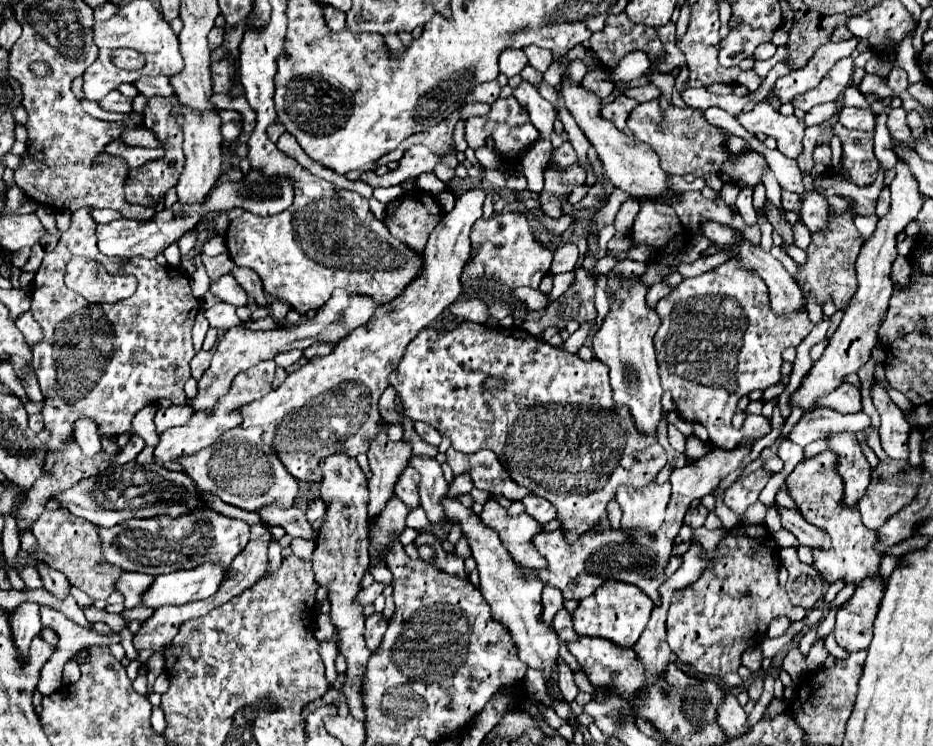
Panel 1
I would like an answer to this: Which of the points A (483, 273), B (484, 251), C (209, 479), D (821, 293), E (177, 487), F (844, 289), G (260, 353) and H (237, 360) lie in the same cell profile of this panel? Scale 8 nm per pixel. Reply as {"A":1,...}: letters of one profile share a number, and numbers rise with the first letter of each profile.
{"A":1,"B":1,"C":2,"D":3,"E":4,"F":3,"G":5,"H":5}

